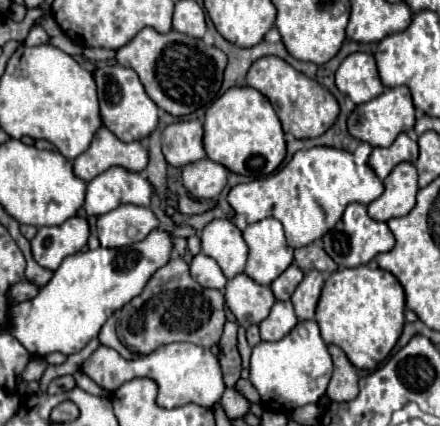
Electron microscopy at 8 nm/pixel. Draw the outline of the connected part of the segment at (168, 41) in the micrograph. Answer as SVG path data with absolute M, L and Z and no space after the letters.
M144 28L116 50L116 62L138 74L146 94L150 94L158 108L172 116L188 116L214 102L222 84L226 54L216 46L206 46L200 38L190 38L176 30L160 34L154 28Z

